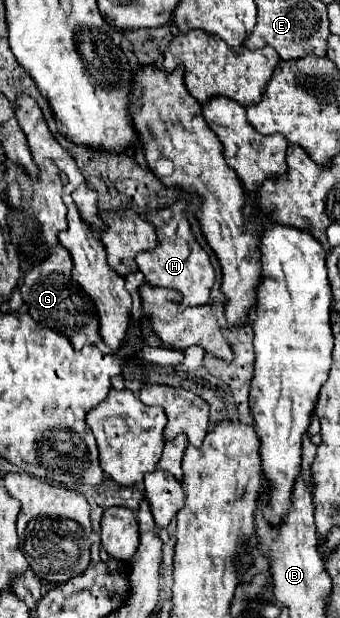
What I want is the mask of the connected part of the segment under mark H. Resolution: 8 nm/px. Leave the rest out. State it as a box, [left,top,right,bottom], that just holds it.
[135,201,215,305]

